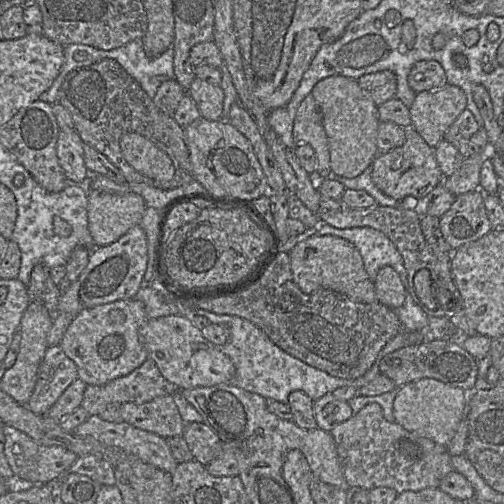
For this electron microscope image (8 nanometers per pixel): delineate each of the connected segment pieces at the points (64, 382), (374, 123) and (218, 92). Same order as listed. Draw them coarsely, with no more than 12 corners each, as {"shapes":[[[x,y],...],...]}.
{"shapes":[[[61,346],[48,347],[26,406],[45,415],[77,378]],[[341,75],[311,91],[333,174],[355,178],[378,153],[378,106]],[[194,77],[187,94],[200,117],[222,119],[225,95],[220,85]]]}

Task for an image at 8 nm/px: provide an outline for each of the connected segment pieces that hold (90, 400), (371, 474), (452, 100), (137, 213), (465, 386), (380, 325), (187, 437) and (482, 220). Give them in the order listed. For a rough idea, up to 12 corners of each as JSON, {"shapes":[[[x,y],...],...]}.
{"shapes":[[[151,358],[104,385],[87,385],[82,407],[99,415],[110,404],[173,395]],[[377,403],[333,428],[350,487],[438,488],[446,446]],[[453,85],[416,94],[411,127],[432,148],[466,109]],[[89,190],[95,248],[140,224],[143,197]],[[454,340],[400,348],[380,361],[396,388],[432,378],[465,391],[478,361]],[[289,252],[229,296],[239,316],[291,356],[356,379],[401,330],[394,309],[303,293]],[[186,423],[182,437],[205,466],[222,441],[205,423]],[[481,189],[456,196],[440,217],[453,250],[491,229]]]}

